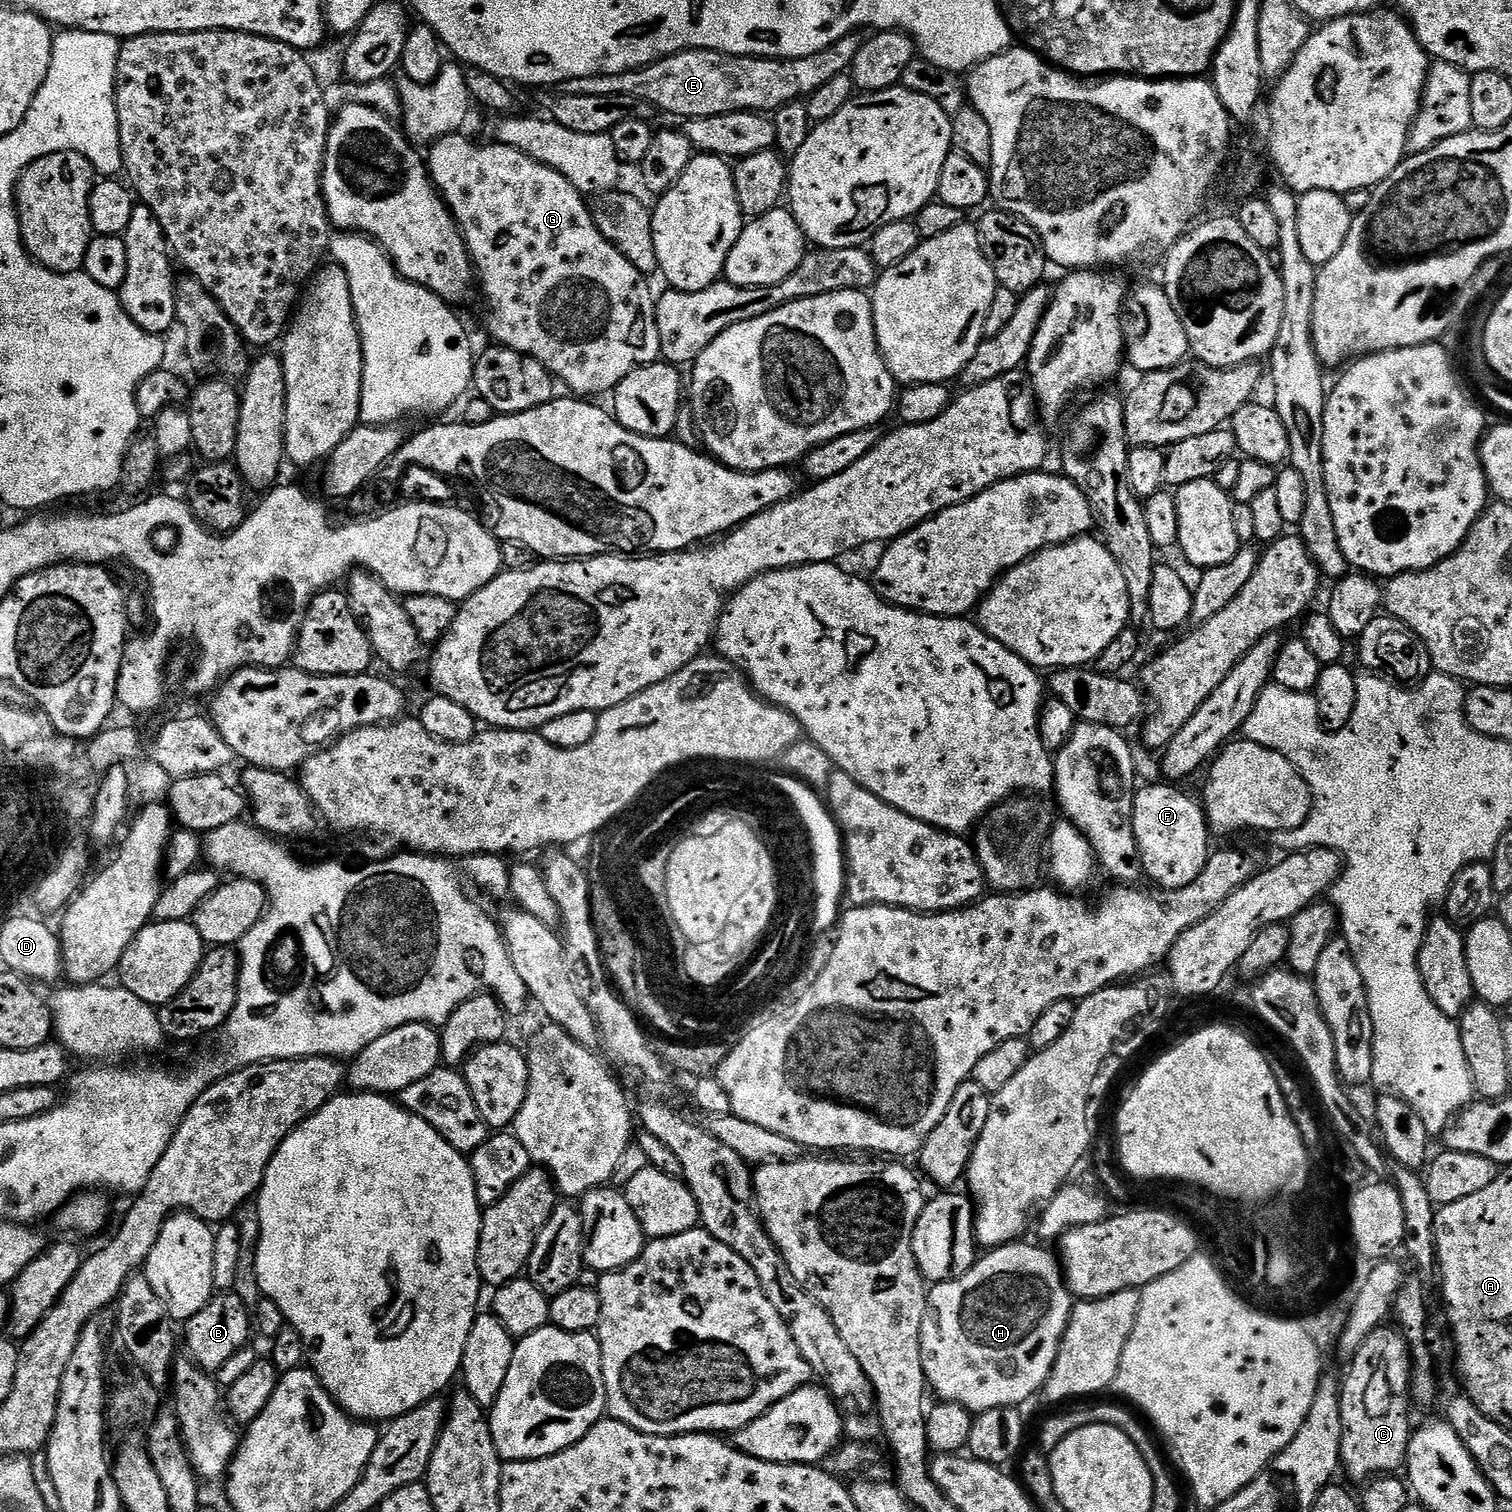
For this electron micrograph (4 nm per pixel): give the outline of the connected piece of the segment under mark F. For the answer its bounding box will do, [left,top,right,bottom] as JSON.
[1132,784,1210,890]

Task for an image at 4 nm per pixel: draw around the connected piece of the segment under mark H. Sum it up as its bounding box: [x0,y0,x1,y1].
[920,1242,1074,1414]

